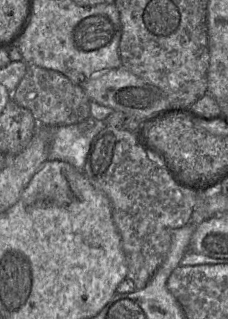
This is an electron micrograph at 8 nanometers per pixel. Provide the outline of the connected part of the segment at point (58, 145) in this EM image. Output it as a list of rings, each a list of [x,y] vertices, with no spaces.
[[[90,116],[77,124],[53,128],[48,160],[65,161],[77,170],[83,171],[90,145],[105,126],[103,121]]]

